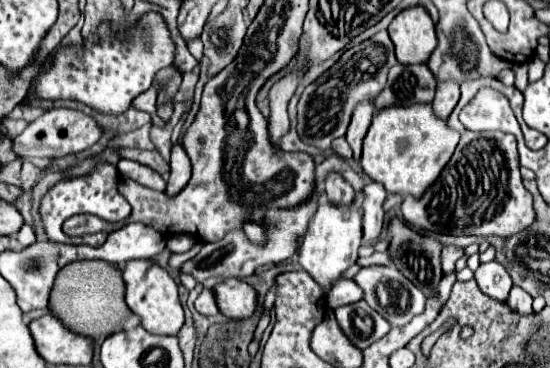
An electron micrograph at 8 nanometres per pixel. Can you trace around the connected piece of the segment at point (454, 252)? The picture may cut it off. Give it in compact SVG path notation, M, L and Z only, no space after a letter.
M446 246L446 248L442 250L442 268L444 268L444 272L448 272L448 270L452 272L456 260L458 260L462 254L464 254L464 248L460 248L460 246Z

